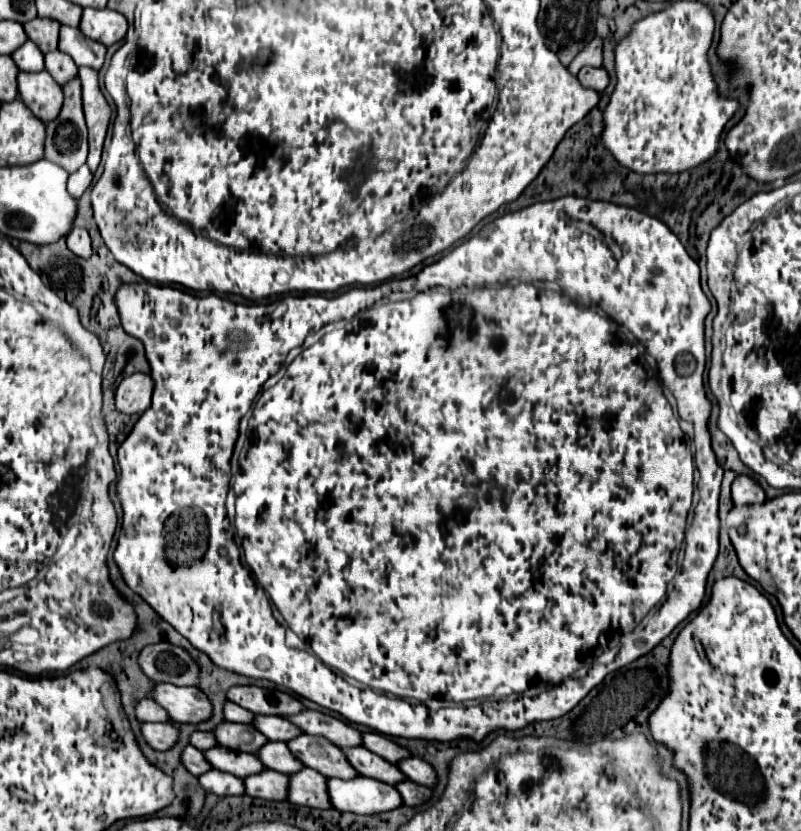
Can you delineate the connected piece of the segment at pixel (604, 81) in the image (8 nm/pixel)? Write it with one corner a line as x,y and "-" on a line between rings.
584,67
580,73
578,73
578,81
582,83
582,87
588,87
588,89
594,89
598,93
602,93
608,85
608,73
600,67

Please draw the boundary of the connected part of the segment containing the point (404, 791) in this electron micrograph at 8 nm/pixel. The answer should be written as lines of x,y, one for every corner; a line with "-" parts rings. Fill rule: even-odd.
408,779
402,781
402,783
396,783
396,789
398,789
398,793
402,795
404,805
410,805
410,807
422,805
422,803
428,801
430,795
432,795
430,787
424,787
424,785
412,783
412,781
408,781

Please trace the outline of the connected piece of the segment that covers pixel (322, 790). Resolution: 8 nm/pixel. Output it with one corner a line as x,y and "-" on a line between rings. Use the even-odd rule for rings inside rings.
310,767
292,773
288,777
288,801
294,805
330,809
332,805
326,791
326,777

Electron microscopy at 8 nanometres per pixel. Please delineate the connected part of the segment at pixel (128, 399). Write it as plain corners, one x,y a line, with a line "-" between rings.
134,373
126,377
116,389
116,411
134,415
144,413
150,407
154,381
146,373

